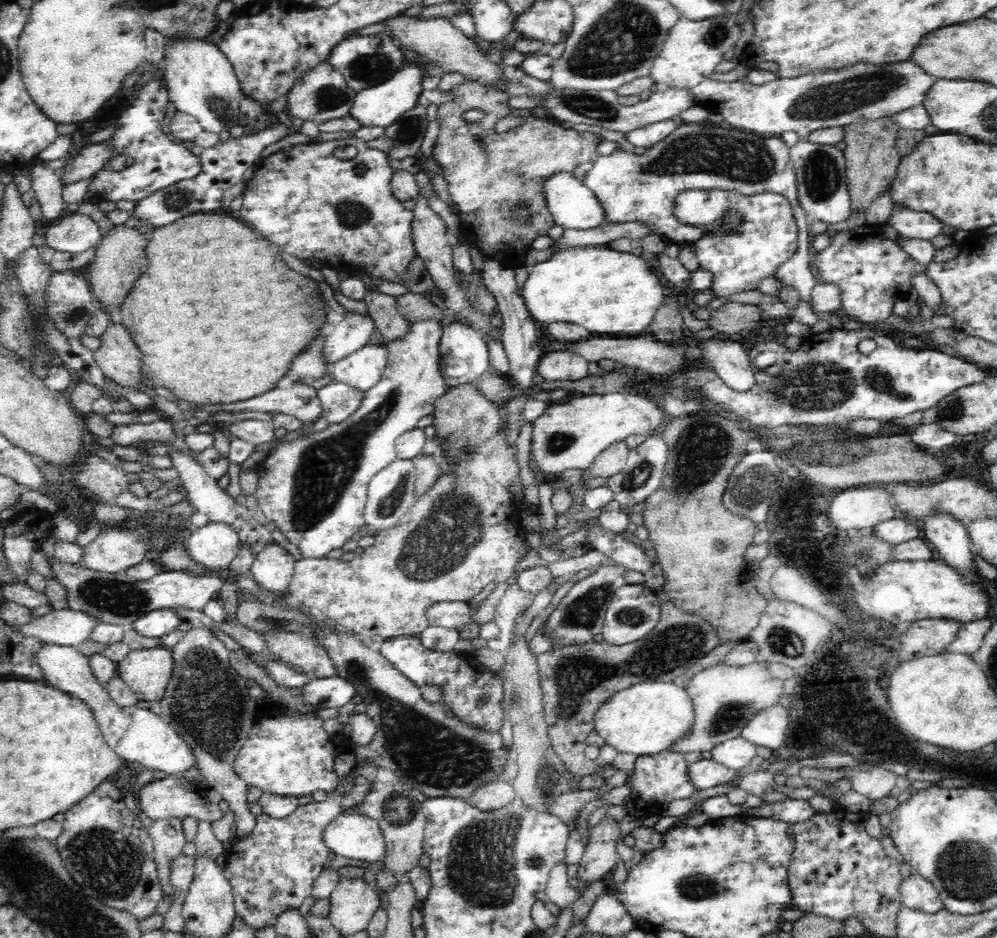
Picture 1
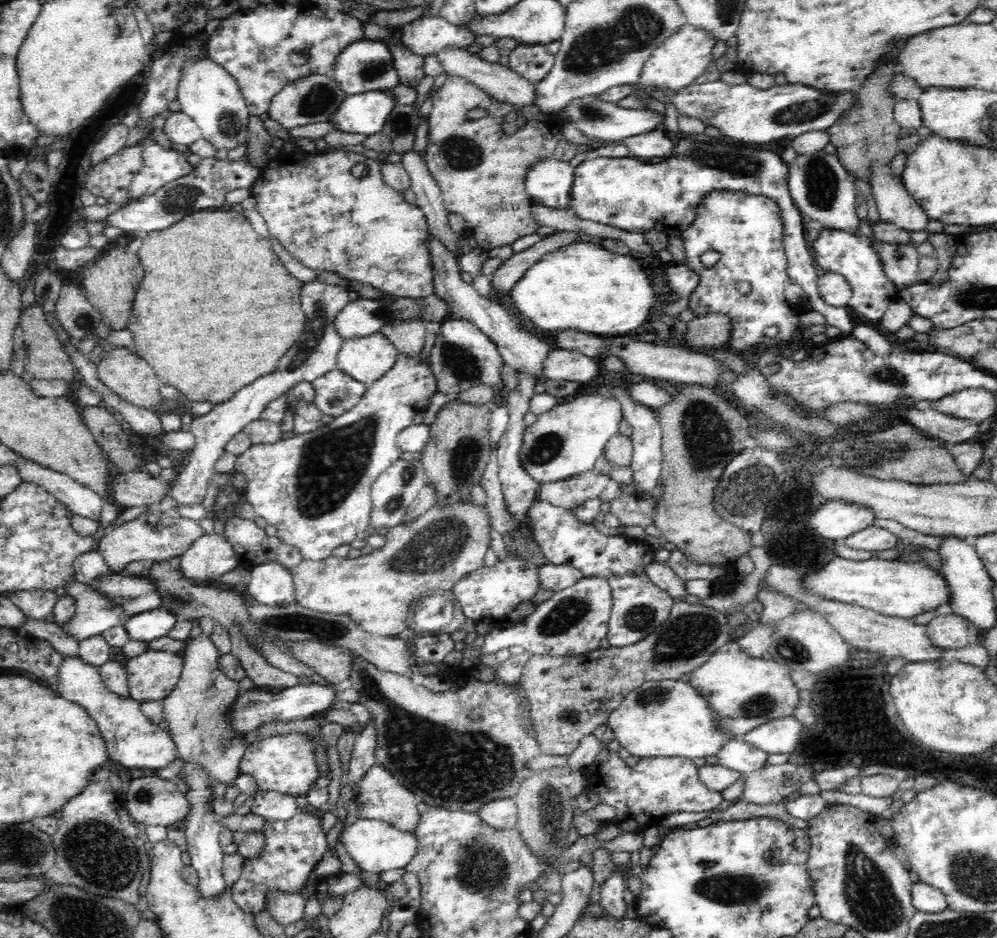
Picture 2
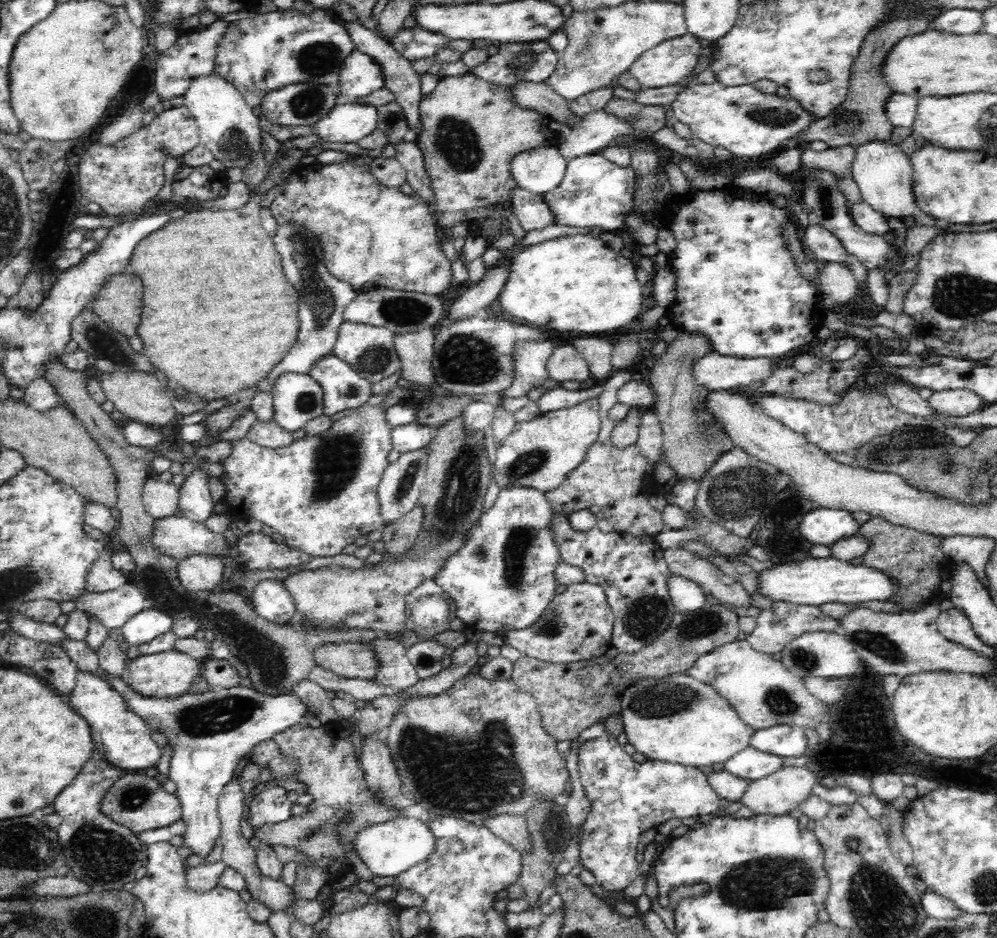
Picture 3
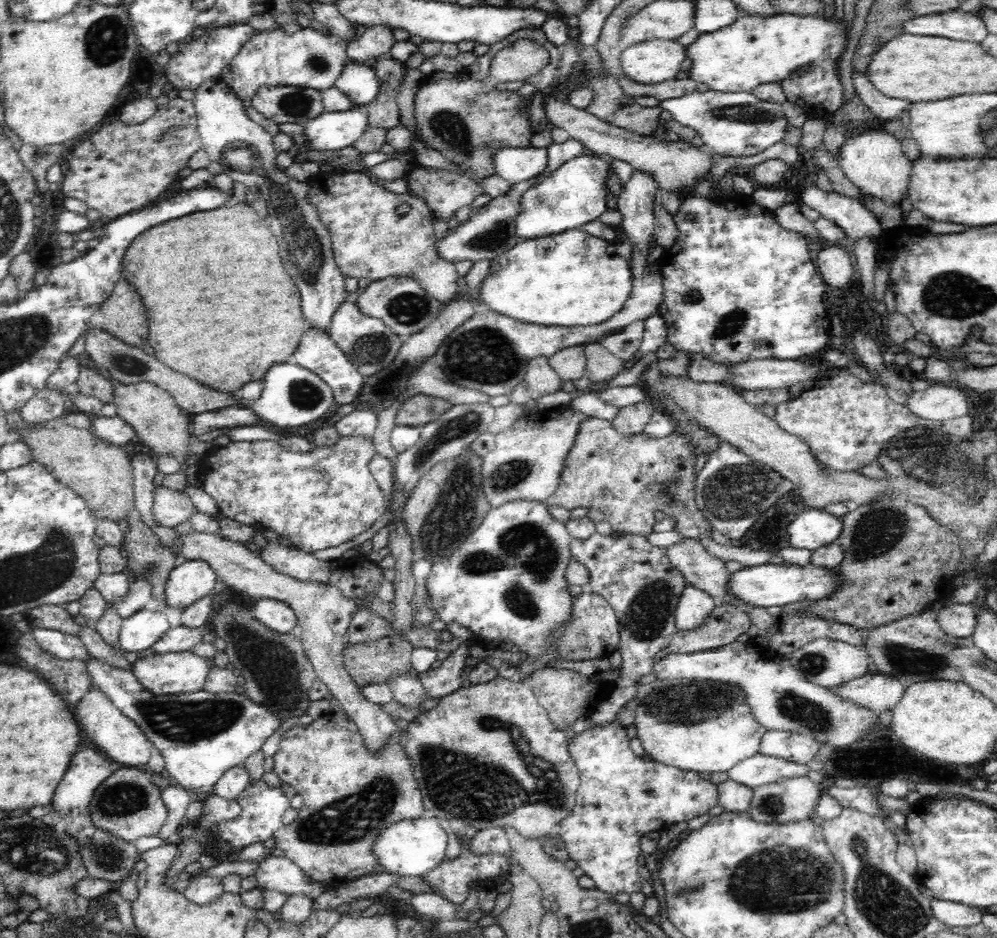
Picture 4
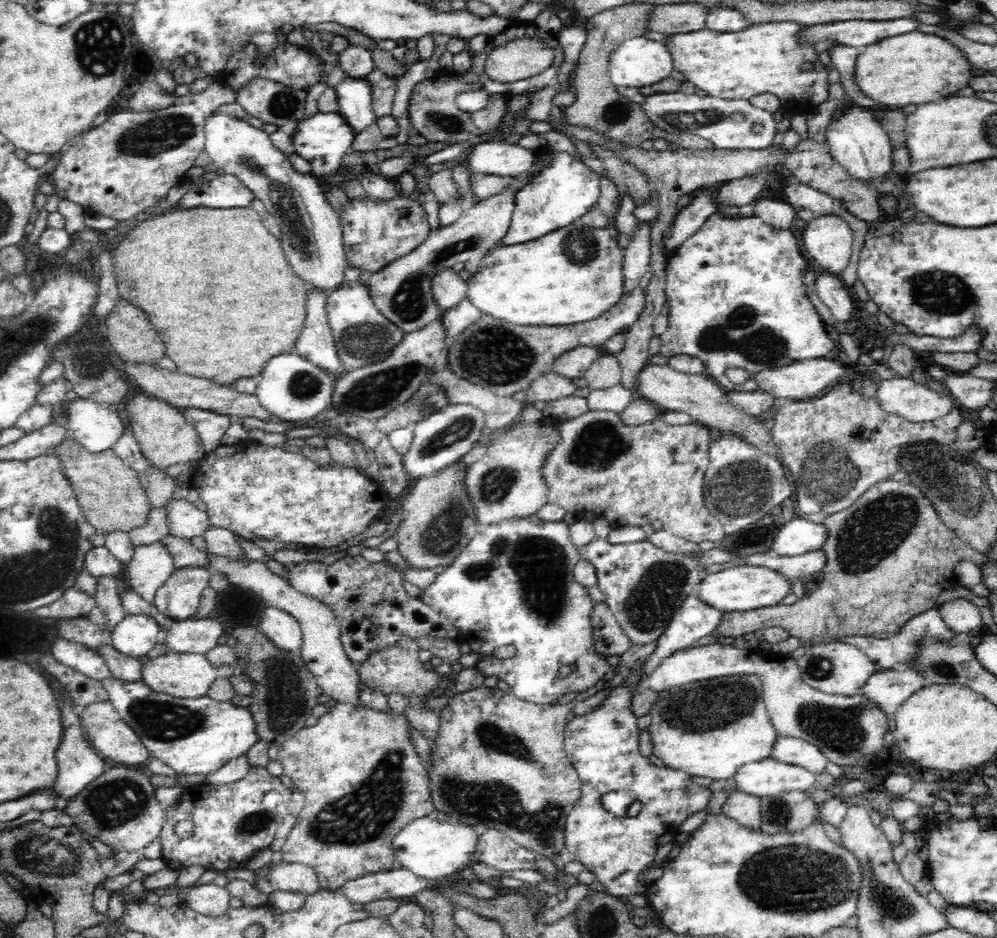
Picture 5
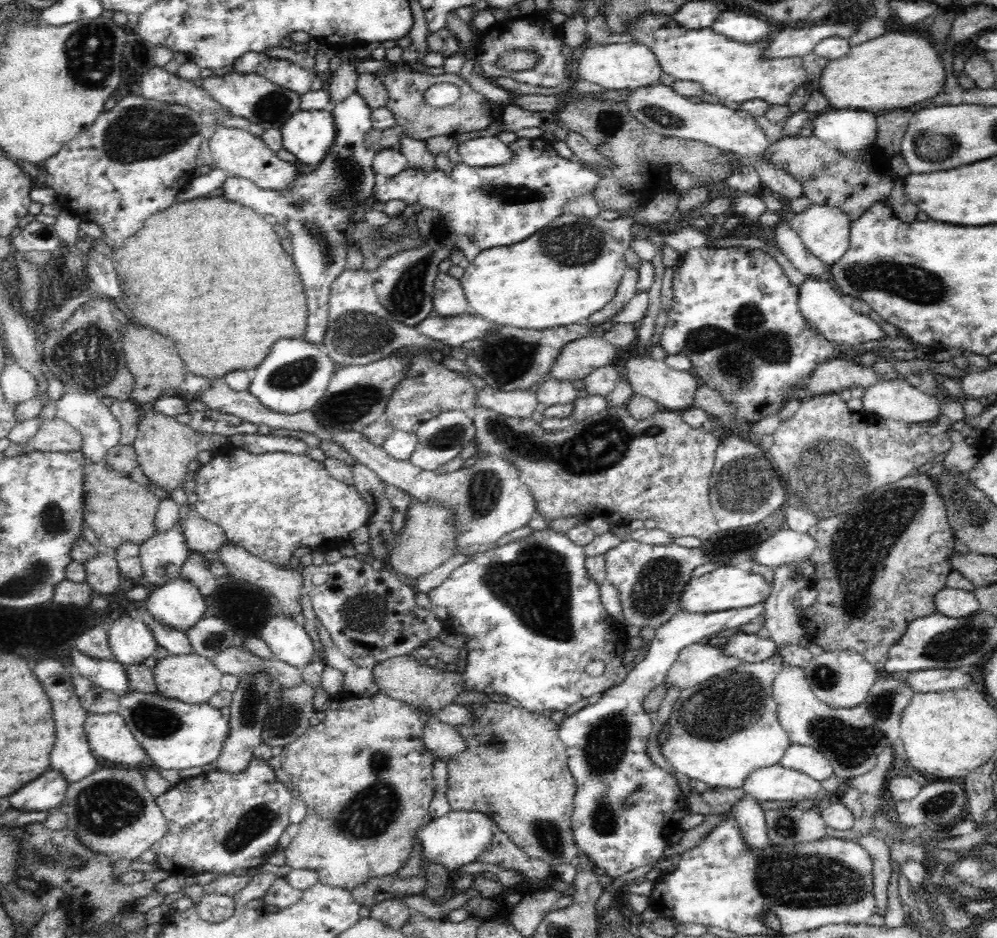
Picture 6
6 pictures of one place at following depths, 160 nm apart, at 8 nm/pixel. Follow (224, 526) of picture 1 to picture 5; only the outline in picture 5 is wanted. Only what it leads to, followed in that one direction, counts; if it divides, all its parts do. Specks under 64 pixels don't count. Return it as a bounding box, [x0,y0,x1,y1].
[153,568,211,620]

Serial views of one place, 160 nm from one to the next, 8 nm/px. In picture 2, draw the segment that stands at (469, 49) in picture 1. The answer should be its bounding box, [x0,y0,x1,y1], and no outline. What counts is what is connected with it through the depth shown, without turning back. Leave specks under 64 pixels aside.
[435,45,537,108]

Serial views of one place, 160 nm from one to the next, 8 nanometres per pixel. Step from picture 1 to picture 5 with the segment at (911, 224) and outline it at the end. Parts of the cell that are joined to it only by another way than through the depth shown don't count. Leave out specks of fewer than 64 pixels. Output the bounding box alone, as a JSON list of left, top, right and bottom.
[826,105,894,183]

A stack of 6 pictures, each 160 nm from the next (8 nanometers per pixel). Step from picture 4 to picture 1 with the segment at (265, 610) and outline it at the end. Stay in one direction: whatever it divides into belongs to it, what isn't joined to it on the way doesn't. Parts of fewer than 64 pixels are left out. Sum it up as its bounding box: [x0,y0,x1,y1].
[248,542,296,598]

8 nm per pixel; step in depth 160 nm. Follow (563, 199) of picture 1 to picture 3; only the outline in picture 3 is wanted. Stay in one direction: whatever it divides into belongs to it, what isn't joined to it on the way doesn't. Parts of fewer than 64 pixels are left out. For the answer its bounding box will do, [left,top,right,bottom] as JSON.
[511,144,567,195]

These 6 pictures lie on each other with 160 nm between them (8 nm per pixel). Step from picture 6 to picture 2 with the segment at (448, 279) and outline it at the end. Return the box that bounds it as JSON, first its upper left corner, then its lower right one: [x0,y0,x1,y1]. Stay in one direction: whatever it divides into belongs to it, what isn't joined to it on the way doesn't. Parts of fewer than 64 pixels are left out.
[250,148,434,299]

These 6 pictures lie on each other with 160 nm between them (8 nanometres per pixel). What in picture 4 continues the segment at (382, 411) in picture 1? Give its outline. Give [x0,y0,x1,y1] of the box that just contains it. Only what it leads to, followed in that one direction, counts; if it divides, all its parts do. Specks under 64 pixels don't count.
[200,435,386,553]

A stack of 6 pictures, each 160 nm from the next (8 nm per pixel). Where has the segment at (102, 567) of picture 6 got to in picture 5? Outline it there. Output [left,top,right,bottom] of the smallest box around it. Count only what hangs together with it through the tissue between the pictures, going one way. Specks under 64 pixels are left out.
[96,576,127,632]

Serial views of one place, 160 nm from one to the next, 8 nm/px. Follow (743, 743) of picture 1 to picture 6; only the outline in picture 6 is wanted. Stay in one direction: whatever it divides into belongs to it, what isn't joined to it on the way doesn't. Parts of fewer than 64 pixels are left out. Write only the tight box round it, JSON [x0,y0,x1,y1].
[742,764,820,806]

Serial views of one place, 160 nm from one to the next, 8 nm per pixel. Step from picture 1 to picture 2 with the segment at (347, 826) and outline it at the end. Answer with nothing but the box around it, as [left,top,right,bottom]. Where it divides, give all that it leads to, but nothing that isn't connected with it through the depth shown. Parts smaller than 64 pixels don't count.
[334,818,419,875]

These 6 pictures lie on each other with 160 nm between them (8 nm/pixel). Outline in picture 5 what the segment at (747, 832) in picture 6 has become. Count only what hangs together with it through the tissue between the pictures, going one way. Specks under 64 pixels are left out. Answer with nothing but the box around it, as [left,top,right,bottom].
[722,791,761,829]

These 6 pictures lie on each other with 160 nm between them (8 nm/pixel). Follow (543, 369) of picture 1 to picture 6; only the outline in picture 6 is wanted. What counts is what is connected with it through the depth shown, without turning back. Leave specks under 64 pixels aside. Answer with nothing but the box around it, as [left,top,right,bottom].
[548,338,616,382]

